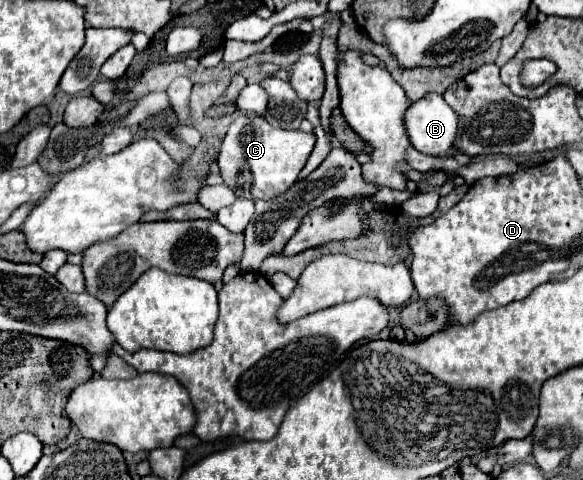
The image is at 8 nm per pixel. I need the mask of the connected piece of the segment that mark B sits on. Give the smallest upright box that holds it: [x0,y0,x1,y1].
[406,94,458,156]

